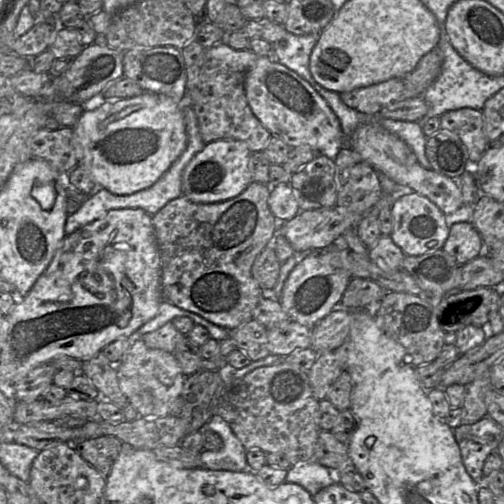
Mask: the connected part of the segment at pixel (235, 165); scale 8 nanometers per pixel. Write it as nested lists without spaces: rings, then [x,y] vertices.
[[[215,140],[207,143],[185,167],[182,174],[182,192],[196,203],[216,203],[240,195],[253,182],[252,152],[244,141]]]

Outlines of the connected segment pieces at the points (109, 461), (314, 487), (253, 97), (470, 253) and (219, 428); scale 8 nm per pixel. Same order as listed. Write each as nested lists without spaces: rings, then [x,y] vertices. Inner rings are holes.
[[[101,436],[79,442],[76,444],[75,450],[104,478],[107,478],[122,444],[123,442],[116,437]]]
[[[313,458],[289,467],[286,481],[301,485],[313,497],[319,490],[339,482],[339,473]]]
[[[261,56],[245,76],[248,104],[261,124],[289,147],[308,145],[316,152],[334,159],[345,145],[337,116],[314,88],[294,71],[275,62],[271,56]]]
[[[471,222],[453,224],[442,248],[459,265],[464,265],[484,253],[484,242]]]
[[[214,415],[206,424],[206,429],[217,433],[223,441],[223,446],[216,451],[204,449],[200,453],[201,468],[237,472],[248,469],[247,449],[222,417]]]

